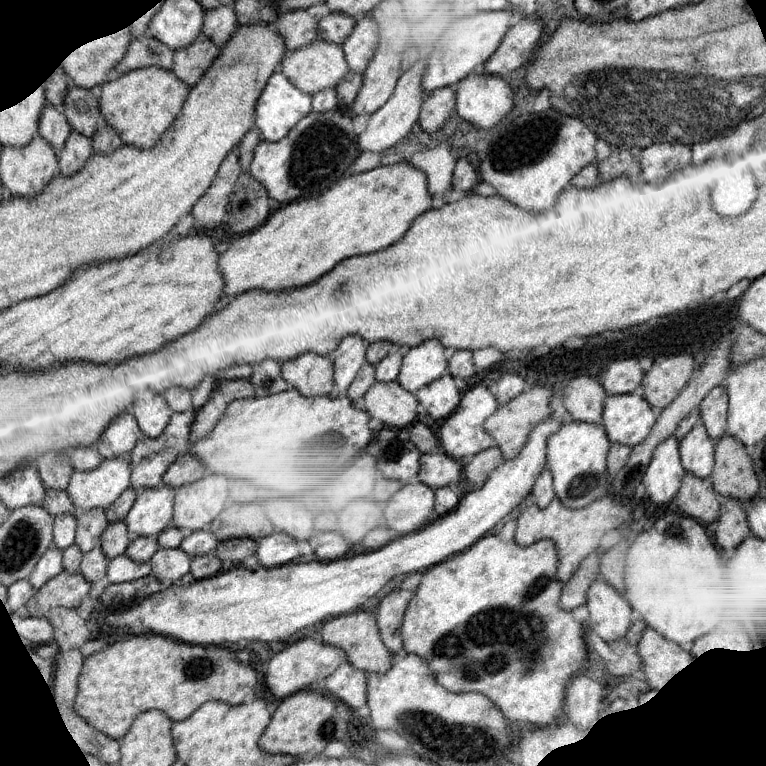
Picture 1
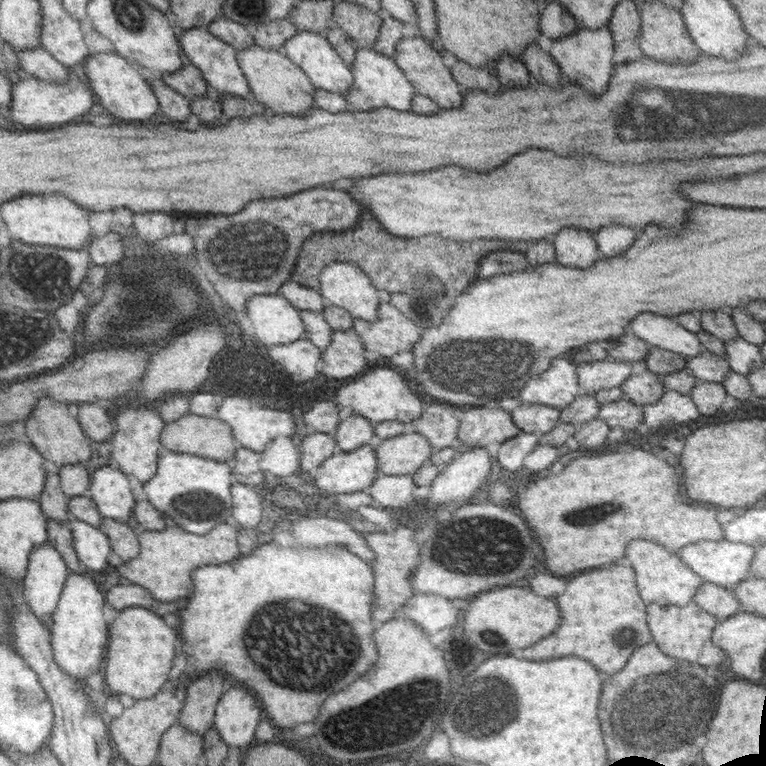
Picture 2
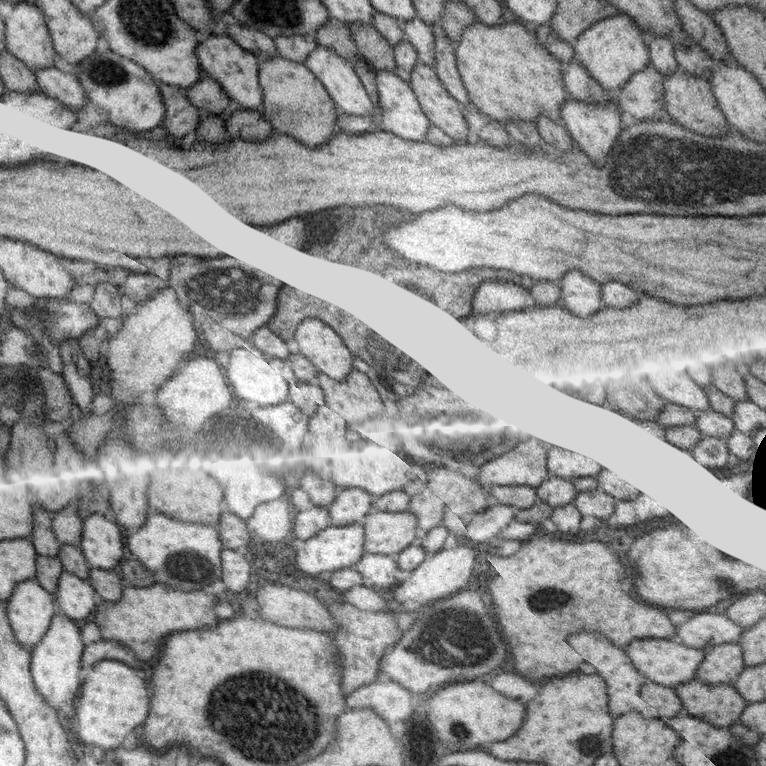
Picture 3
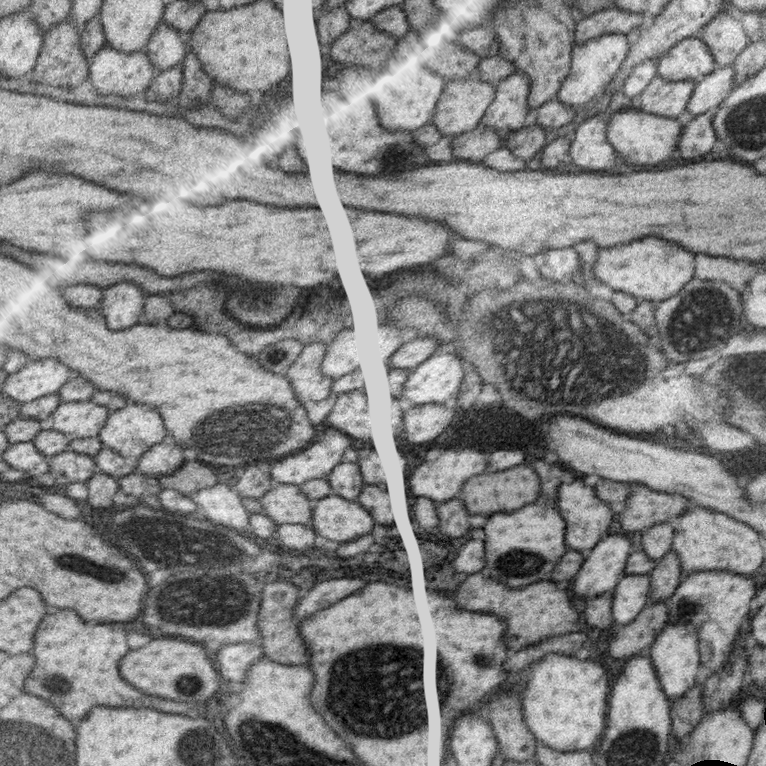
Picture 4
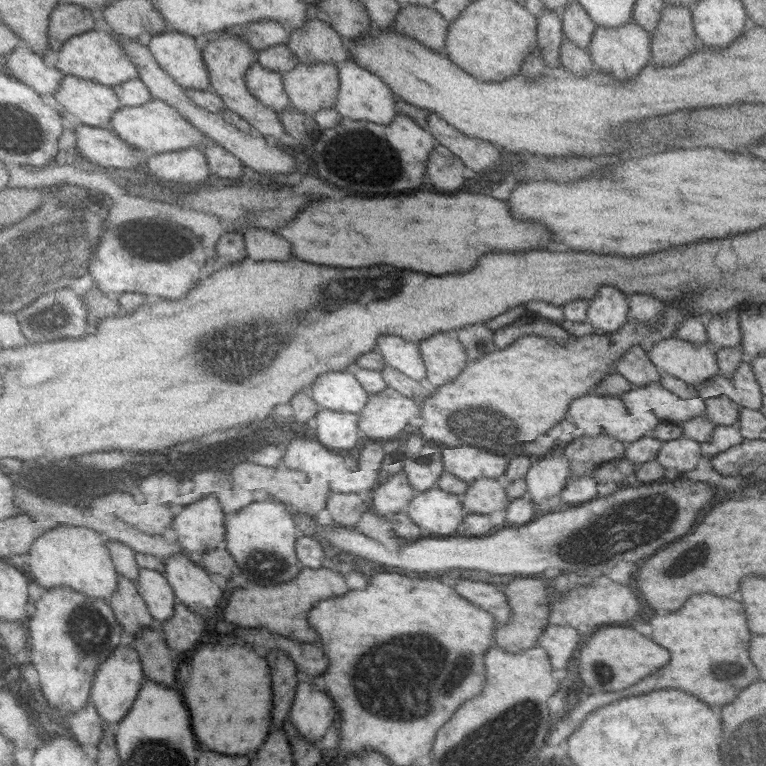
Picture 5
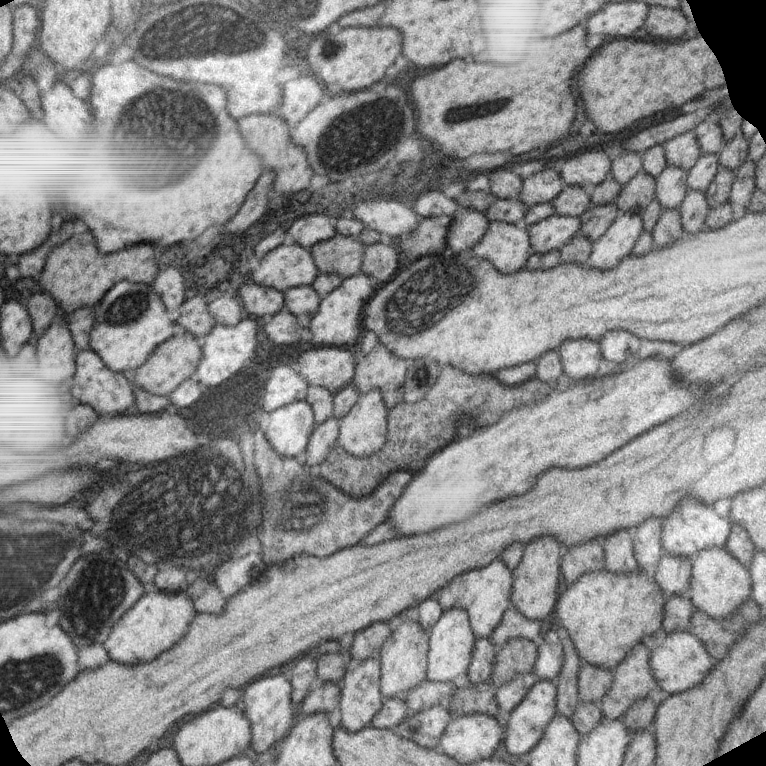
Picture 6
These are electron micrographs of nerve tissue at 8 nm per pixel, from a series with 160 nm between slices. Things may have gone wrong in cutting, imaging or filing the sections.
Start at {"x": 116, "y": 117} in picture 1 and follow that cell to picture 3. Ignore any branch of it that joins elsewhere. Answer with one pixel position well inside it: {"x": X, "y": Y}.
{"x": 508, "y": 75}

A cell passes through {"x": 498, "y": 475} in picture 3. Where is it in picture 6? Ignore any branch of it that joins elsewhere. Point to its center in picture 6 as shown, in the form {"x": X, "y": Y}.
{"x": 508, "y": 245}

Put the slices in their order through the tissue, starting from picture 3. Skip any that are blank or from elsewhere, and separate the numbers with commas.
3, 2, 6, 4, 5, 1

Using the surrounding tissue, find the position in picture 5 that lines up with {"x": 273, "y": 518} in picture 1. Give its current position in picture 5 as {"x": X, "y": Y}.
{"x": 566, "y": 458}

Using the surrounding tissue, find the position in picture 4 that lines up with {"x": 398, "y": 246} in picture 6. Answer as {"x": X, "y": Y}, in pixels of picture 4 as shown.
{"x": 234, "y": 486}

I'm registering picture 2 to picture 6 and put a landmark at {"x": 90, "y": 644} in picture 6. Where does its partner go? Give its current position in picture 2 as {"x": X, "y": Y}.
{"x": 4, "y": 234}

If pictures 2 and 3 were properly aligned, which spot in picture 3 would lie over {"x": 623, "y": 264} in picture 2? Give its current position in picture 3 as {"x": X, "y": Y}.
{"x": 619, "y": 309}

